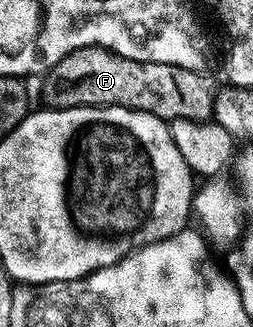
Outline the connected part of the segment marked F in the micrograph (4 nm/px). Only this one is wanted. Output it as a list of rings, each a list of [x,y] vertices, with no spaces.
[[[84,47],[83,49],[75,49],[71,53],[67,53],[67,57],[63,57],[63,61],[59,61],[59,65],[55,65],[51,70],[45,72],[41,83],[41,99],[46,108],[60,109],[62,107],[126,107],[127,109],[135,109],[143,113],[151,113],[155,117],[166,121],[172,121],[177,118],[187,118],[196,121],[205,121],[213,114],[213,97],[214,86],[210,86],[205,80],[206,76],[199,71],[192,71],[191,69],[179,69],[171,65],[163,65],[162,63],[140,63],[139,61],[131,61],[131,57],[119,57],[119,53],[108,51],[102,47]]]

